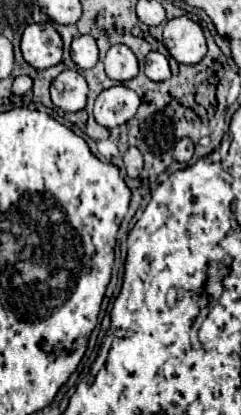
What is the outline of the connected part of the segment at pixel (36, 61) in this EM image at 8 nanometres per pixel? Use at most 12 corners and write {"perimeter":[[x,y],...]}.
{"perimeter":[[30,24],[22,54],[38,70],[62,60],[54,24]]}

